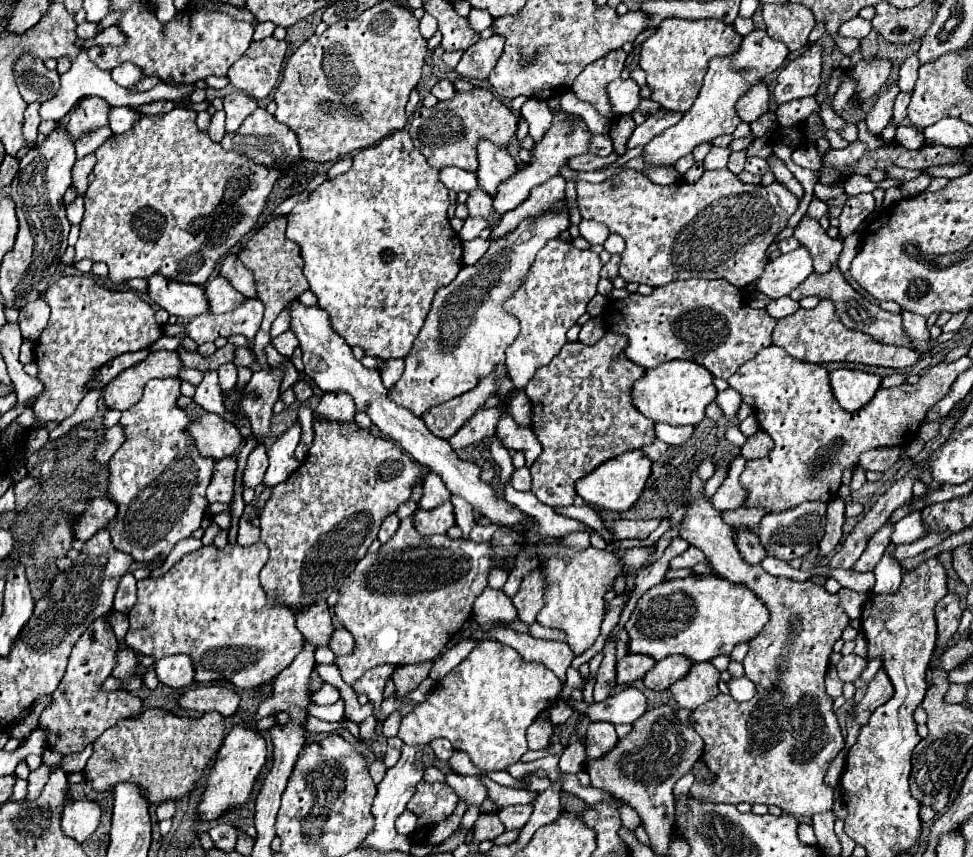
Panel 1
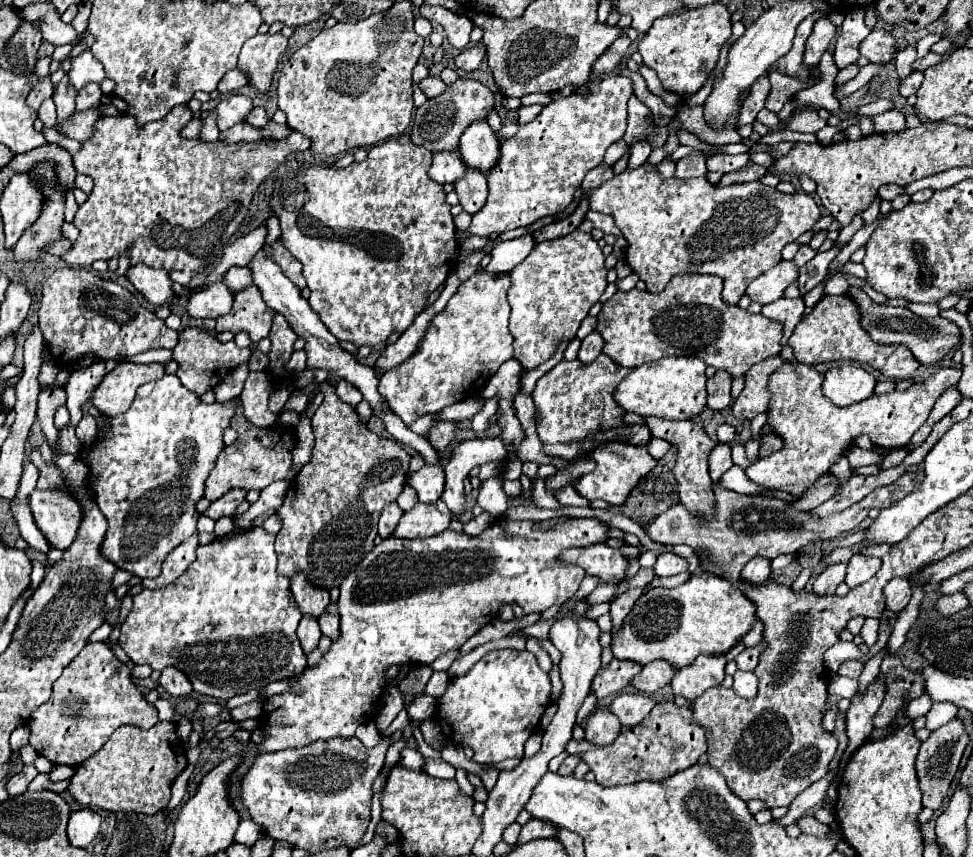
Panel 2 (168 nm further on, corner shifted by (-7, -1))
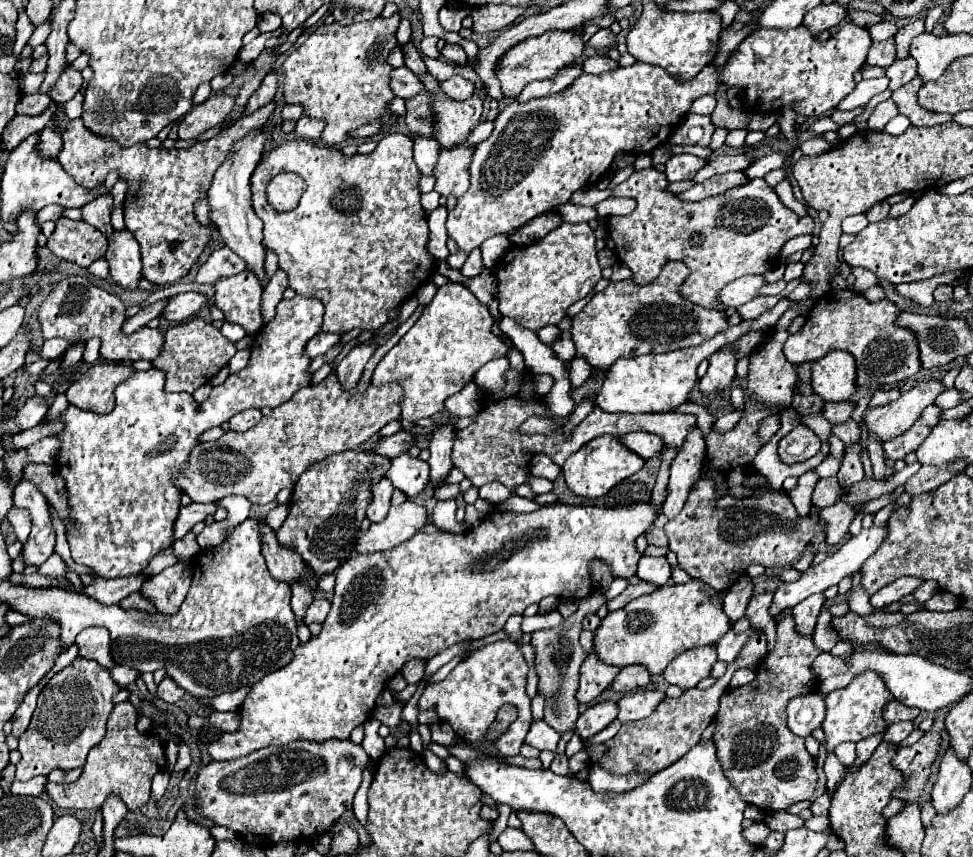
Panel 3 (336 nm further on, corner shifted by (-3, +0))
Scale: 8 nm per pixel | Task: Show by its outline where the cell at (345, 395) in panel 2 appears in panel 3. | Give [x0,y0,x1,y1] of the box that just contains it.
[335,343,377,391]

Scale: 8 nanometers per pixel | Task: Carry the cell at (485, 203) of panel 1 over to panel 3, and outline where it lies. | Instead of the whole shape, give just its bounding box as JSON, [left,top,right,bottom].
[435,145,473,197]

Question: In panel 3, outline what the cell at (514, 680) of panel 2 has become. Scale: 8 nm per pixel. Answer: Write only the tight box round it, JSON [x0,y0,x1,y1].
[421,639,533,757]

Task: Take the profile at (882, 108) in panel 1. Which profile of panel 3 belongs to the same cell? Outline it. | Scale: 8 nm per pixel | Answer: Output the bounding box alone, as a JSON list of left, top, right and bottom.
[895,19,923,57]

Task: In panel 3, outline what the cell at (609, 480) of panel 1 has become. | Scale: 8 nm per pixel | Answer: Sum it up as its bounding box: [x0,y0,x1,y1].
[563,435,645,499]

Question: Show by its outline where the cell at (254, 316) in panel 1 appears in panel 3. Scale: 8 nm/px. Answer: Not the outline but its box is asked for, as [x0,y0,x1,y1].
[213,271,263,335]

